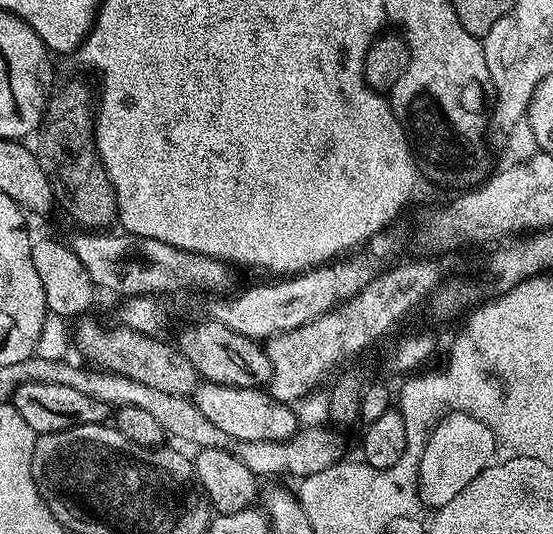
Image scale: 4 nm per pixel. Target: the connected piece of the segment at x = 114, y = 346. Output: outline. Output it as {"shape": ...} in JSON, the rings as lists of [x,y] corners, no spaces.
{"shape":[[[82,318],[78,322],[82,323],[72,328],[71,339],[76,350],[78,347],[90,359],[90,364],[104,371],[114,371],[116,375],[131,377],[131,381],[139,381],[139,385],[148,385],[150,389],[159,389],[159,393],[189,397],[197,390],[199,376],[195,365],[191,365],[191,361],[187,361],[187,357],[183,357],[172,342],[164,343],[157,335],[144,335],[132,331],[130,327],[104,327],[89,318]]]}

